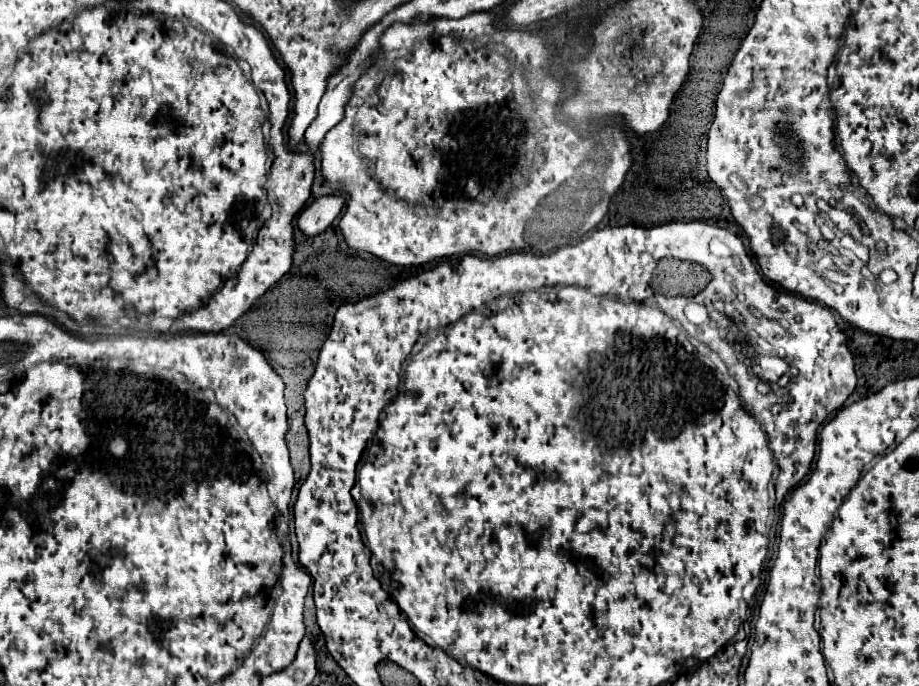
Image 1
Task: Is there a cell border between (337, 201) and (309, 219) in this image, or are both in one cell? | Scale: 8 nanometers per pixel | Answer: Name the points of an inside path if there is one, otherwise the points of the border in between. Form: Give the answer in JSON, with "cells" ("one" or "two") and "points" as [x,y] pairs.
{"cells":"one","points":[[323,209]]}

